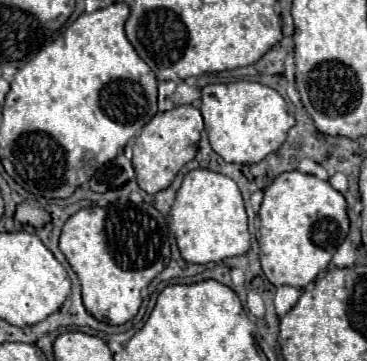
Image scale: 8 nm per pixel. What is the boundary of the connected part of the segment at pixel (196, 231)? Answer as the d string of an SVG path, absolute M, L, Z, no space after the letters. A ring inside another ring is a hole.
M204 168L188 172L182 180L180 190L176 192L169 221L168 226L186 262L220 262L232 256L246 254L250 250L250 234L242 194L238 190L238 184L224 174Z

